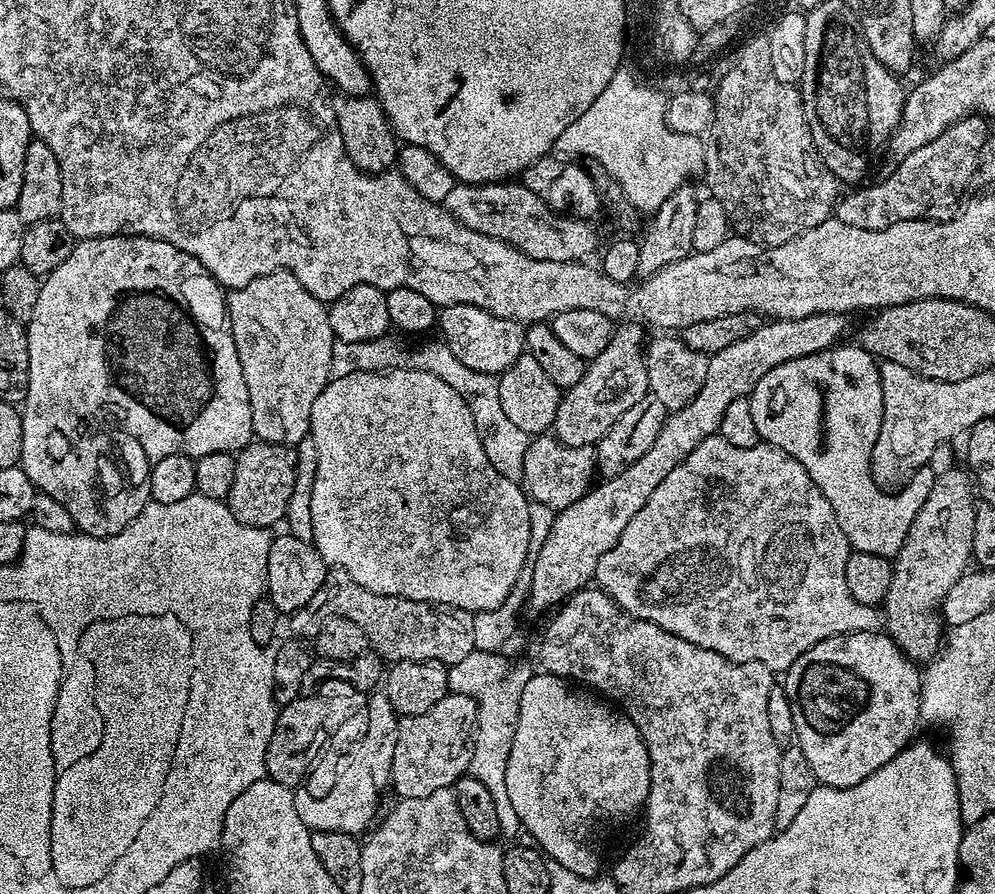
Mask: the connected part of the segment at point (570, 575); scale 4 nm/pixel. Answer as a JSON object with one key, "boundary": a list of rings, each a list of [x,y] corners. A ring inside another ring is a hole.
{"boundary":[[[842,312],[810,314],[806,318],[793,320],[769,319],[761,323],[754,334],[711,353],[702,390],[698,390],[690,403],[665,419],[654,446],[650,446],[650,450],[646,450],[646,454],[625,472],[607,477],[602,482],[604,484],[589,488],[585,496],[578,498],[578,502],[555,513],[549,537],[530,564],[532,580],[527,581],[527,607],[532,607],[536,612],[544,612],[552,607],[555,609],[585,587],[595,577],[602,554],[606,554],[606,550],[613,548],[618,538],[622,538],[622,530],[626,530],[630,518],[634,518],[634,514],[646,506],[666,474],[681,464],[692,453],[694,446],[702,443],[707,436],[719,433],[722,414],[726,414],[730,402],[740,396],[751,396],[754,386],[762,382],[762,374],[770,374],[774,366],[837,347],[848,332],[848,320],[849,317]]]}

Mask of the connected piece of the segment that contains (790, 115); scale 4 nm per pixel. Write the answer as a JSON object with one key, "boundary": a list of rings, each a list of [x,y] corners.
{"boundary":[[[767,35],[753,40],[752,44],[740,44],[737,49],[736,57],[731,58],[714,91],[716,109],[714,122],[706,133],[702,177],[712,191],[711,199],[722,202],[731,231],[773,248],[798,239],[806,230],[830,219],[838,204],[838,181],[814,146],[799,87],[774,78]]]}

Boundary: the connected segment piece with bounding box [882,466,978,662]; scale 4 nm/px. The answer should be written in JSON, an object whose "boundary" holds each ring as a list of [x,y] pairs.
{"boundary":[[[955,466],[936,477],[926,502],[918,510],[904,539],[904,545],[892,560],[890,590],[882,605],[882,620],[887,635],[905,656],[927,662],[940,651],[946,628],[938,609],[958,578],[973,563],[972,539],[976,518],[977,493],[974,480],[963,467]]]}

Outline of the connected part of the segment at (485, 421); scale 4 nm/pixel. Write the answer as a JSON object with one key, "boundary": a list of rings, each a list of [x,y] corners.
{"boundary":[[[386,334],[376,340],[366,342],[342,342],[336,340],[331,351],[330,378],[344,378],[354,373],[387,372],[390,369],[424,370],[432,373],[446,386],[451,386],[470,409],[474,417],[475,429],[482,438],[482,448],[490,459],[490,464],[503,477],[519,481],[523,477],[525,452],[529,448],[530,434],[514,425],[503,413],[499,397],[499,379],[489,372],[478,372],[459,362],[447,344],[442,340],[430,342],[416,348],[408,348],[392,334]]]}

